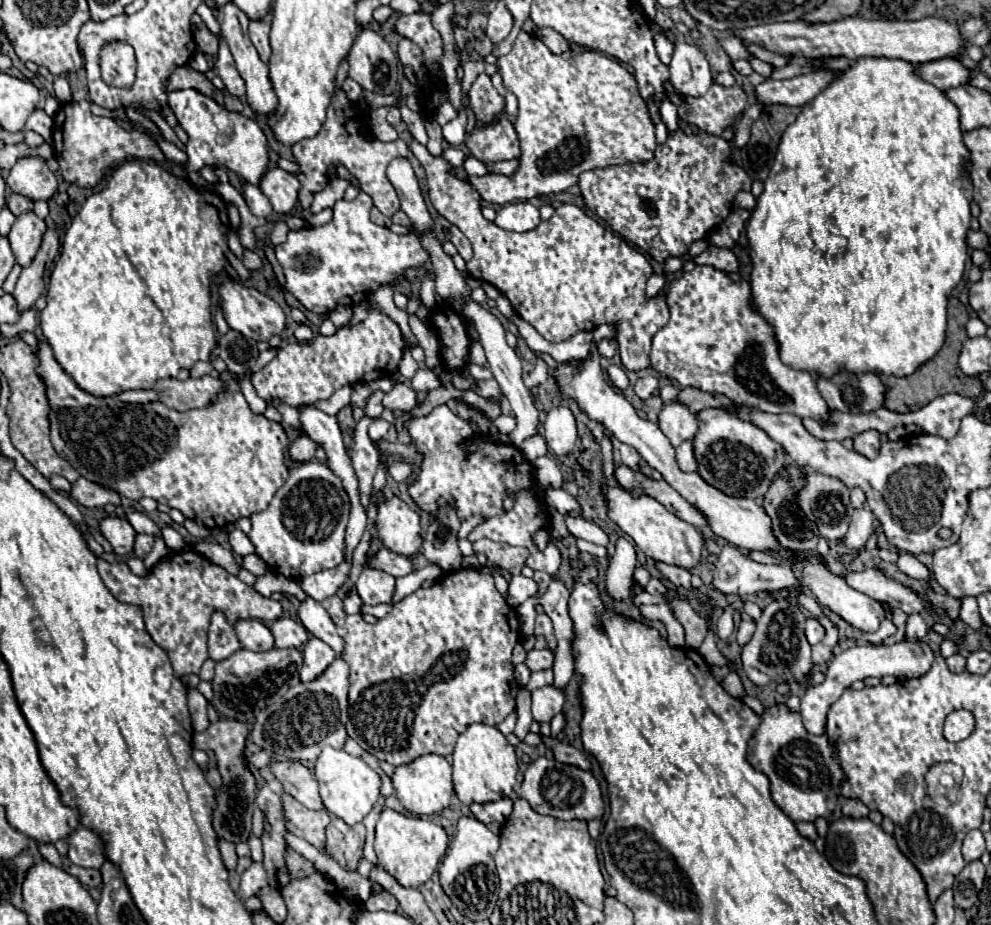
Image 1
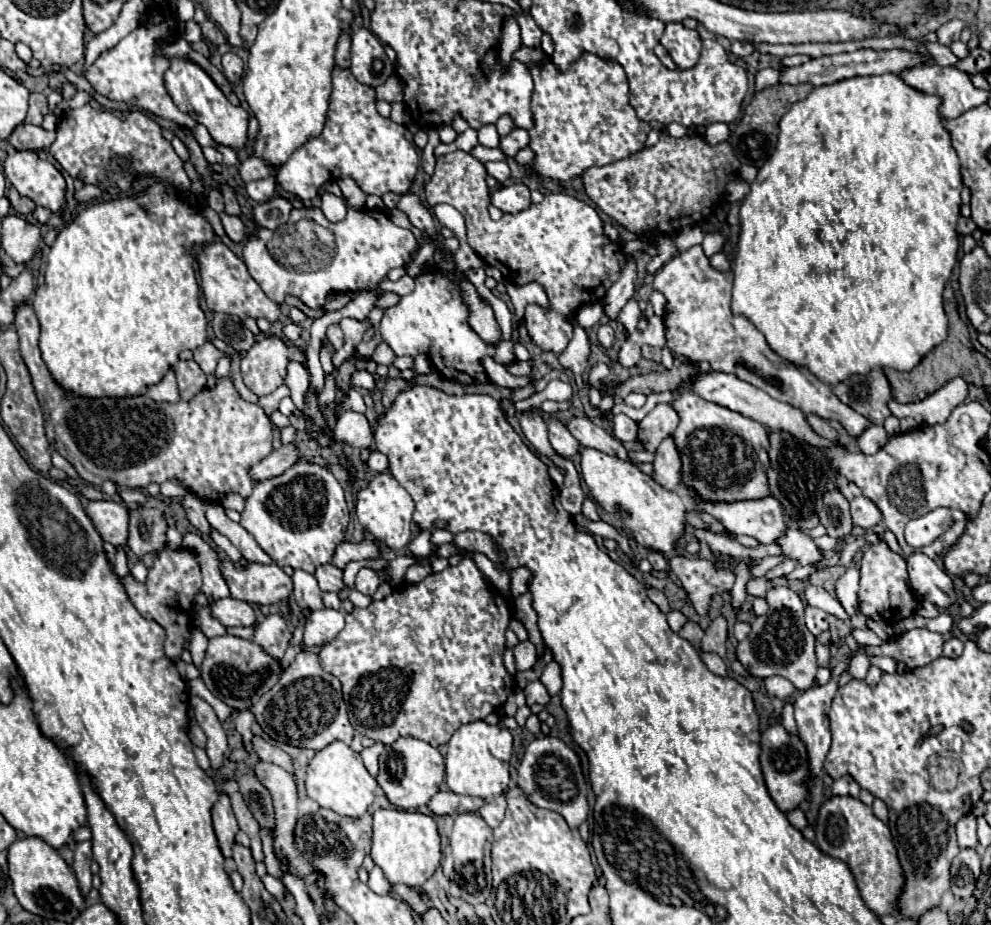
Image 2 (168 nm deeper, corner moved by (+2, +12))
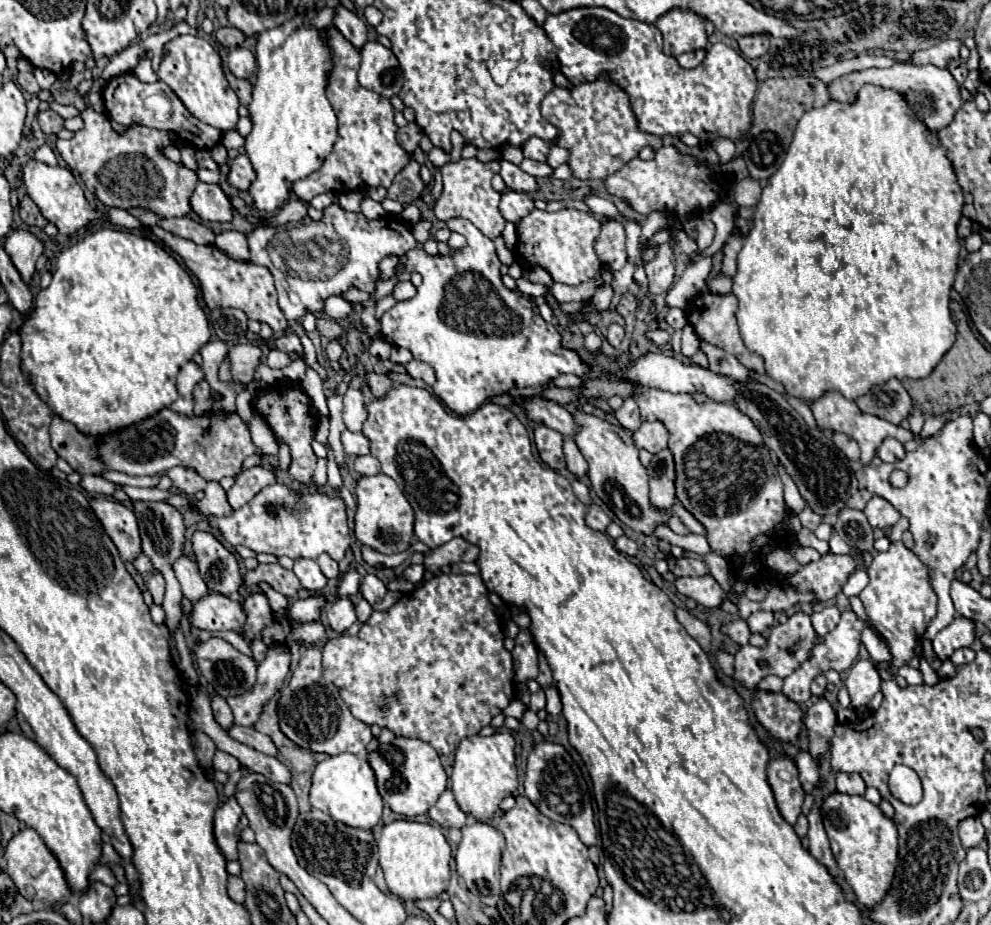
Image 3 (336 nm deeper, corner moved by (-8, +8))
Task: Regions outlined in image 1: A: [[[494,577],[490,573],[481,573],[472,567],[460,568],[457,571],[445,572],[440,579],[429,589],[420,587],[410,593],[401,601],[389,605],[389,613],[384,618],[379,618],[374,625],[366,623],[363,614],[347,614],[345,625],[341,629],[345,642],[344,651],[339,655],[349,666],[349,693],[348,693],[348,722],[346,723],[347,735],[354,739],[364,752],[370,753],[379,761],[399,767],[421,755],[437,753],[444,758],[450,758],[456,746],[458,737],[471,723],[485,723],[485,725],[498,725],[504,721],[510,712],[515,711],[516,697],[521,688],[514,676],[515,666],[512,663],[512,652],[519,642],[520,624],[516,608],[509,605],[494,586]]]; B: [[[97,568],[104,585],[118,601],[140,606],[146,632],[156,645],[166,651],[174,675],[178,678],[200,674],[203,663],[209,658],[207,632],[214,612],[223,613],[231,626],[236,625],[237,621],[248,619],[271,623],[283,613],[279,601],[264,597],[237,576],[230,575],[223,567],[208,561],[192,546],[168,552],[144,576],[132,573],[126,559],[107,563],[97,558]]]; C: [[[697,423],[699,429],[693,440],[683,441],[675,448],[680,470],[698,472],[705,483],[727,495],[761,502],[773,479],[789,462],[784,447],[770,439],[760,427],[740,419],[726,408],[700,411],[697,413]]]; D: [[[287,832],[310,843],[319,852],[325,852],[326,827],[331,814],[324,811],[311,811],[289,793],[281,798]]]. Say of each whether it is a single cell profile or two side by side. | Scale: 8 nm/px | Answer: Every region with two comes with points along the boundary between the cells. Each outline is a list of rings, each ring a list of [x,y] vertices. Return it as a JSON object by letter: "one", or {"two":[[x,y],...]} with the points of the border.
{"A":"one","B":"one","C":{"two":[[693,440],[692,450],[695,456],[697,471]]},"D":"one"}

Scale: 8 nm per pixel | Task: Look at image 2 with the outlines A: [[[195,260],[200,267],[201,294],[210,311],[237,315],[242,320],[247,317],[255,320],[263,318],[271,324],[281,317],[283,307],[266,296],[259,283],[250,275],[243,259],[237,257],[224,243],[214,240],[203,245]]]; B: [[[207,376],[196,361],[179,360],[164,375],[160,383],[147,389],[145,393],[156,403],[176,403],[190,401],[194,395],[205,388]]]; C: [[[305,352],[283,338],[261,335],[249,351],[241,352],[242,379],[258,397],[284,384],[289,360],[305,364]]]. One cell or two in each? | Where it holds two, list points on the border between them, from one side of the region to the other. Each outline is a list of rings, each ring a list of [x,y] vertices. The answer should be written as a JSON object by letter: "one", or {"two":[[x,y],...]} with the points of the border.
{"A":"one","B":{"two":[[173,367],[176,383],[181,399]]},"C":"one"}

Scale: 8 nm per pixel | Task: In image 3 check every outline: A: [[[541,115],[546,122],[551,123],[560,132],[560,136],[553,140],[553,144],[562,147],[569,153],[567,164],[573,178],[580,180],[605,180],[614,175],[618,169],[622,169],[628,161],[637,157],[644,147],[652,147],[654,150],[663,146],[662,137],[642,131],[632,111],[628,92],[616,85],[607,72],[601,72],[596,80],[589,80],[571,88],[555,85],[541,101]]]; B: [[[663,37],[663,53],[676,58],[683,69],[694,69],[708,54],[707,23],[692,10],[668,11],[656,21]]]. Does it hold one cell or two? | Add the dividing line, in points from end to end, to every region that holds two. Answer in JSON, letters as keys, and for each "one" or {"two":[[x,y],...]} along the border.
{"A":"one","B":{"two":[[707,50],[693,50],[678,54],[675,57]]}}

